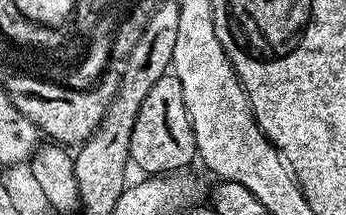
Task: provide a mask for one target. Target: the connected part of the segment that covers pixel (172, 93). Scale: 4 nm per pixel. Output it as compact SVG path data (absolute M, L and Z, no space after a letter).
M175 74L163 75L146 93L142 109L138 109L138 121L134 121L134 133L130 137L128 153L133 164L136 163L148 175L163 175L166 171L179 171L187 168L191 159L197 158L196 138L186 113L186 101L182 97L182 85Z

